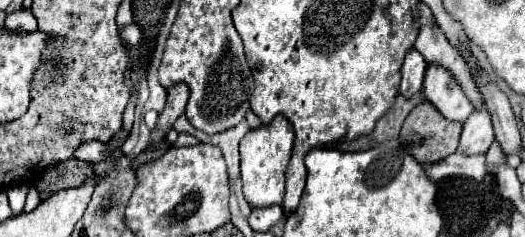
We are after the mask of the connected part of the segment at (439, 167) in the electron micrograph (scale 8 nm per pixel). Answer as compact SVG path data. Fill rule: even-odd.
M460 151L452 153L450 157L434 163L434 165L424 165L424 173L430 175L434 183L446 177L468 177L474 181L482 181L486 175L484 167L484 155L462 155Z

